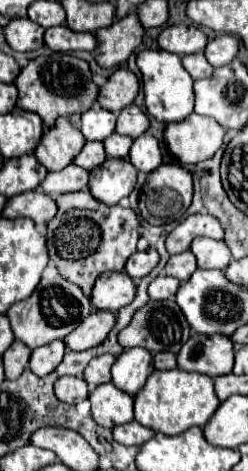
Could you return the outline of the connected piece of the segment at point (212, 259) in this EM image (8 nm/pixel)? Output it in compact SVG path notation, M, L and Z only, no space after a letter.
M197 238L191 244L193 254L197 256L199 268L219 268L225 270L231 262L231 252L225 246L225 242L213 240L213 238Z

